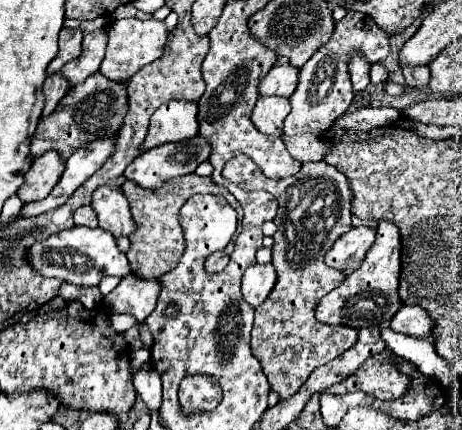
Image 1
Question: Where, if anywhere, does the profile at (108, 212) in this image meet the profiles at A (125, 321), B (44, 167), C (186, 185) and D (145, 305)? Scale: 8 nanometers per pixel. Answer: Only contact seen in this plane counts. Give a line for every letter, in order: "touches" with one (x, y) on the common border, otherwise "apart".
A: apart
B: apart
C: touches (129, 207)
D: apart

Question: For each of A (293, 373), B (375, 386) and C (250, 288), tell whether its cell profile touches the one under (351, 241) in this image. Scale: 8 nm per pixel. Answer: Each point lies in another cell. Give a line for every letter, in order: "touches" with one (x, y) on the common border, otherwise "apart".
A: touches (329, 249)
B: apart
C: apart

